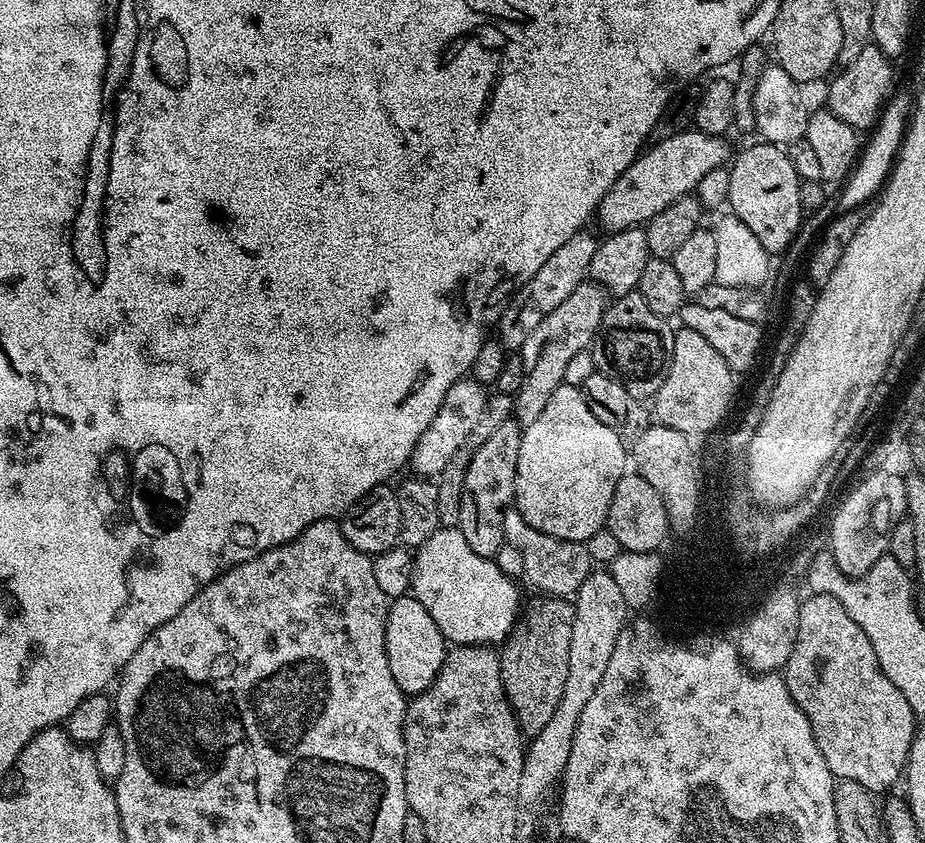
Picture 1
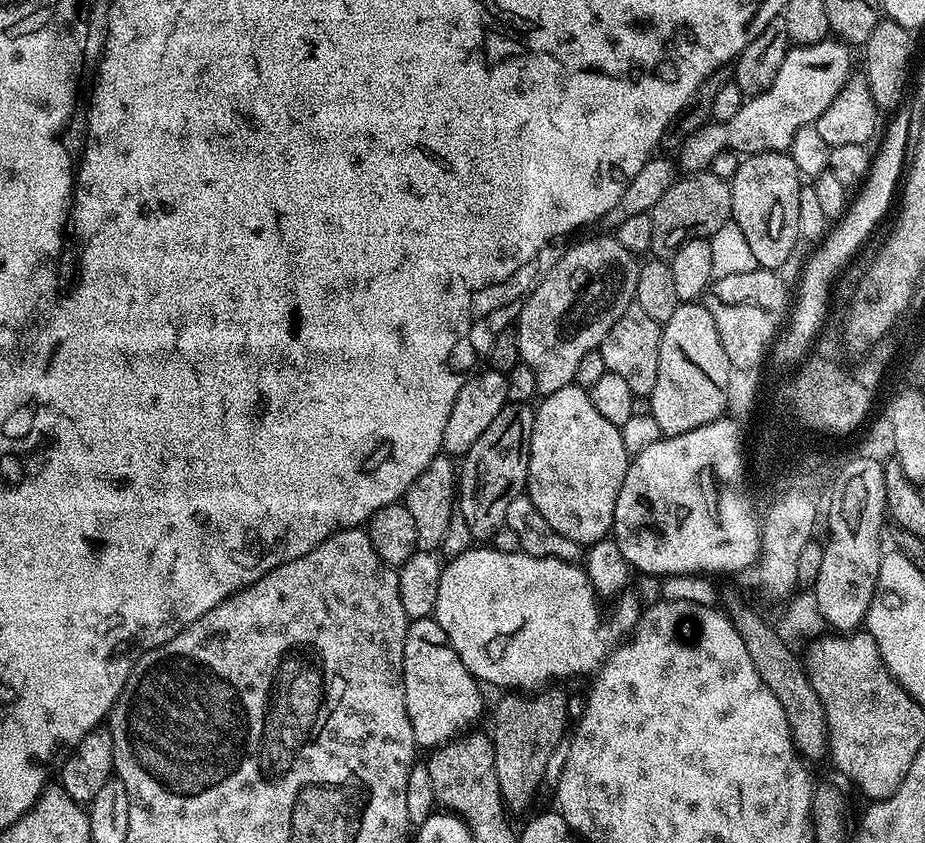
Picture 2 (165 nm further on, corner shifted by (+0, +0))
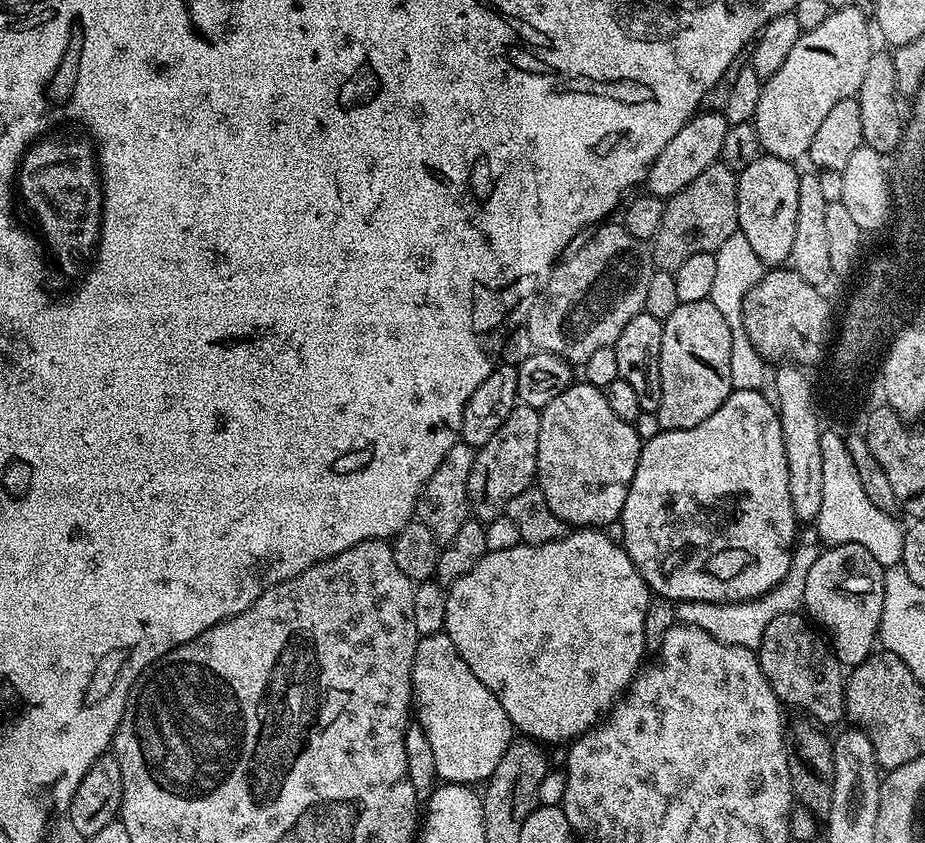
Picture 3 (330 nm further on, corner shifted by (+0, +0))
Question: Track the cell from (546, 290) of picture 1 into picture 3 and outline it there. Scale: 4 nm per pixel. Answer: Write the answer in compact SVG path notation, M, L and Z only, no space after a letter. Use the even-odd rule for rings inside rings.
M697 111L691 120L685 122L682 130L678 130L678 134L674 134L674 138L670 138L670 142L666 142L662 154L658 154L658 158L654 158L648 171L647 191L653 196L667 198L678 194L678 190L682 190L682 186L690 186L690 182L694 182L694 178L698 178L698 174L702 174L702 170L706 170L706 166L720 160L722 142L726 138L728 125L728 120L723 112Z

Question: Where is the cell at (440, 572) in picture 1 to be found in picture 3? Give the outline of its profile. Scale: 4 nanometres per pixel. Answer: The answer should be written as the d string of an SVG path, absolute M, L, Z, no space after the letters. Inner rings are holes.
M577 528L569 531L562 540L545 544L525 544L521 542L510 550L487 551L480 561L464 577L458 578L447 589L445 598L445 624L443 633L454 642L462 662L474 670L474 678L502 702L502 710L510 718L513 729L521 737L539 742L541 745L567 745L586 732L591 732L611 713L620 697L627 692L632 679L645 663L644 635L648 632L648 583L638 574L634 562L626 554L623 543L611 540L604 530L599 528Z

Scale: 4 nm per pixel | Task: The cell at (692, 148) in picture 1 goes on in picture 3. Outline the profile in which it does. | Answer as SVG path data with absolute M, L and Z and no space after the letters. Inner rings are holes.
M837 8L829 11L826 22L801 31L798 42L794 42L778 74L763 81L764 89L758 98L754 123L758 130L760 147L767 155L793 162L799 161L799 156L807 157L810 142L814 142L814 134L818 134L818 126L822 126L826 114L830 114L830 109L837 102L842 102L842 98L850 98L859 93L862 78L866 74L866 65L870 63L874 51L871 31L873 32L873 29L870 27L869 17L856 8Z

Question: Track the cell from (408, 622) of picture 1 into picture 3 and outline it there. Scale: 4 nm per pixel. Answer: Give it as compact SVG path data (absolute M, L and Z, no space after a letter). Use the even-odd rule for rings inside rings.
M443 631L421 636L416 641L414 666L412 667L412 699L414 701L414 720L426 734L431 749L434 750L434 766L437 777L445 784L466 784L480 786L490 779L502 754L512 745L514 729L502 702L474 678L474 670L462 662L462 654L454 647L454 642Z

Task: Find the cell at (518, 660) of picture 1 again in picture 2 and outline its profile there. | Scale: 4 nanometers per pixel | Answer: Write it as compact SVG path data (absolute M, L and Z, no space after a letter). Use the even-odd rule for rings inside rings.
M548 686L543 690L537 691L535 694L529 695L532 696L527 700L527 695L524 694L504 694L500 701L496 704L496 709L492 712L492 732L490 731L490 739L492 741L492 745L494 746L494 766L496 767L496 773L498 774L498 786L500 787L500 793L502 794L502 798L504 799L504 806L508 809L509 813L516 814L516 812L524 812L528 807L532 804L532 798L536 794L536 790L539 788L540 783L544 780L544 775L548 772L548 763L552 760L552 755L556 752L556 747L561 744L565 739L566 733L570 728L570 720L568 724L568 696L566 693L560 689L560 686Z

